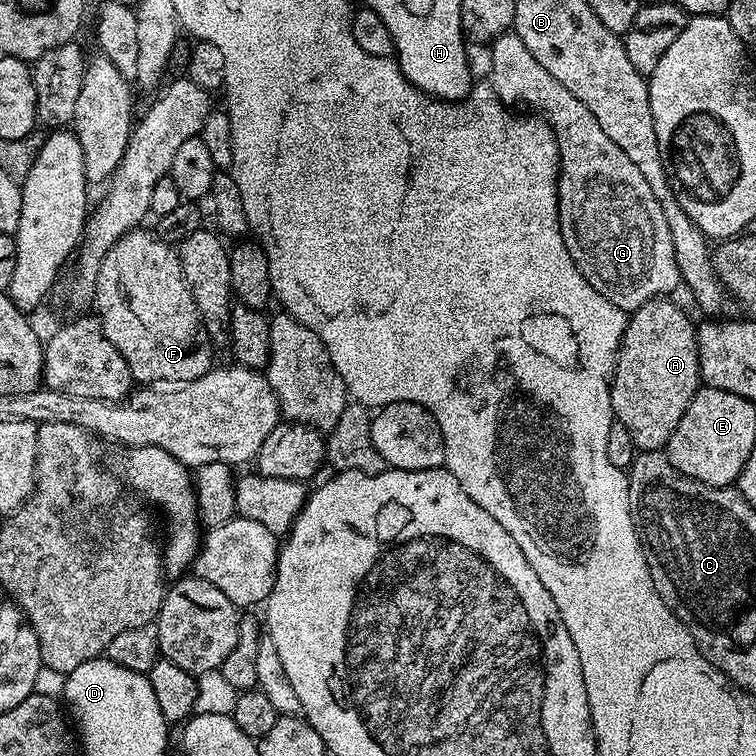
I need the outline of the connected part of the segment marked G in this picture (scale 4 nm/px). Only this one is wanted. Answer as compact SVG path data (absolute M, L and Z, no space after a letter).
M505 34L499 36L497 40L491 41L490 48L492 48L492 80L490 79L490 87L496 92L497 98L503 104L509 106L521 104L524 107L521 109L531 110L533 113L539 114L547 120L556 136L558 150L560 151L560 185L558 188L560 229L562 230L562 238L566 242L566 250L570 250L570 258L574 258L574 266L578 266L578 270L584 275L586 282L590 282L590 286L594 286L594 290L598 290L598 294L602 294L602 298L610 298L610 302L614 302L614 306L618 306L623 312L629 314L641 308L646 302L667 297L672 294L676 287L679 289L682 281L678 270L678 262L674 258L674 242L670 234L670 226L666 226L666 214L662 210L658 198L654 198L654 190L650 190L650 182L646 182L642 170L638 170L638 166L634 166L634 162L630 162L630 158L626 158L626 154L622 154L622 150L618 150L614 138L610 138L603 132L602 126L598 126L594 114L590 114L590 110L586 110L586 106L582 106L582 102L578 102L578 98L574 98L574 94L570 94L570 90L566 90L566 86L562 86L562 82L558 82L558 78L554 78L554 74L550 74L550 70L546 70L546 66L542 66L542 62L538 62L538 58L534 58L534 54L530 54L530 50L526 50L522 38L518 38L514 34Z

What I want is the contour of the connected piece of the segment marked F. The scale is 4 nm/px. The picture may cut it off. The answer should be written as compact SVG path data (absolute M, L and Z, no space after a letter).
M141 226L131 229L102 258L102 266L98 270L96 283L95 307L106 338L114 342L118 354L126 358L126 366L130 366L130 374L137 385L167 384L181 386L194 382L214 368L212 351L214 345L208 339L208 331L198 314L198 306L194 306L194 298L186 286L186 278L182 274L182 266L177 249L171 244L160 241L155 231Z

